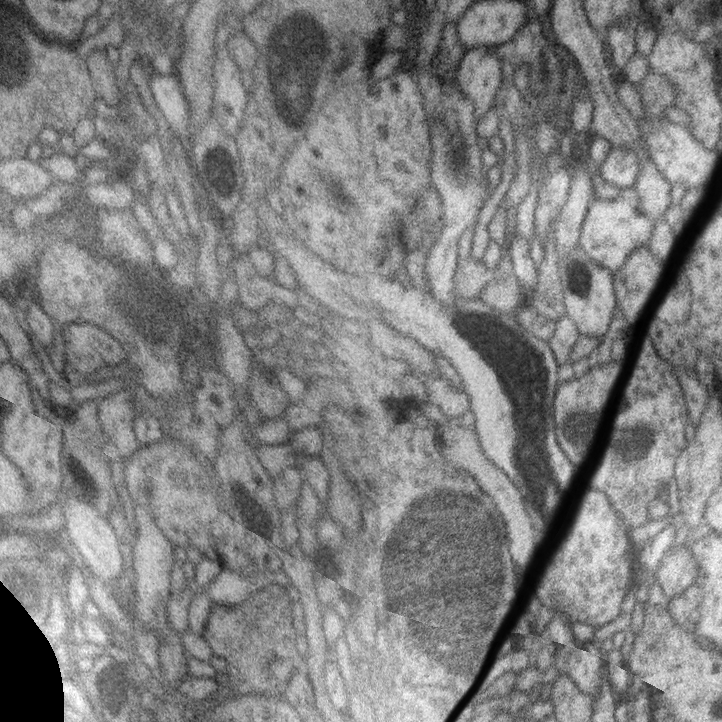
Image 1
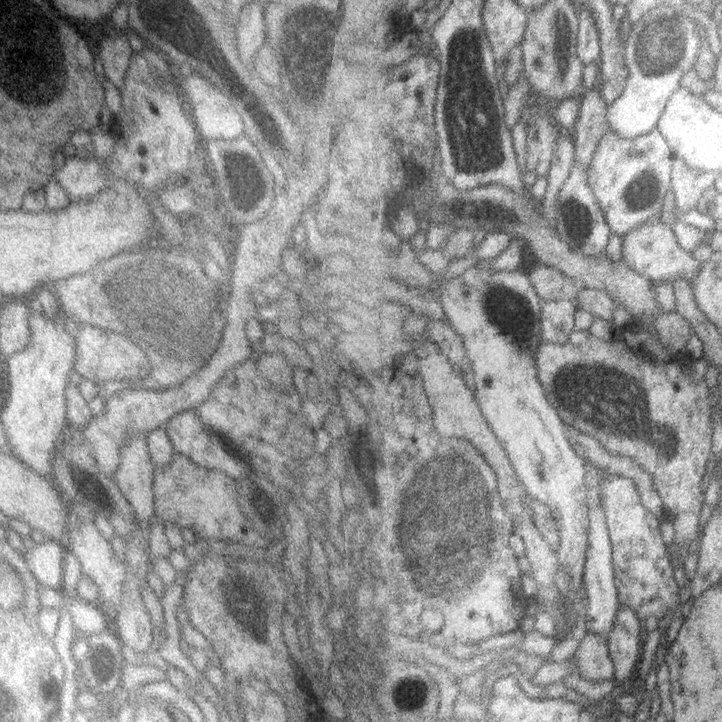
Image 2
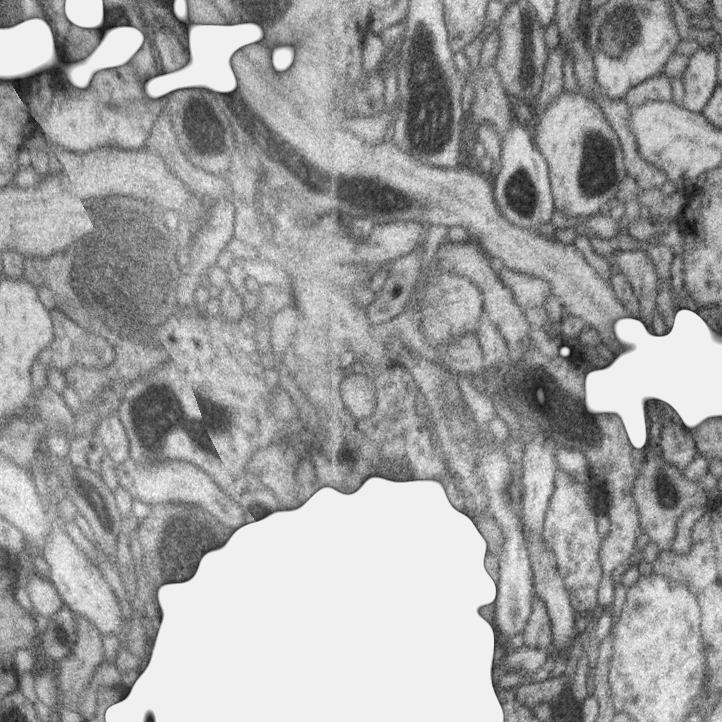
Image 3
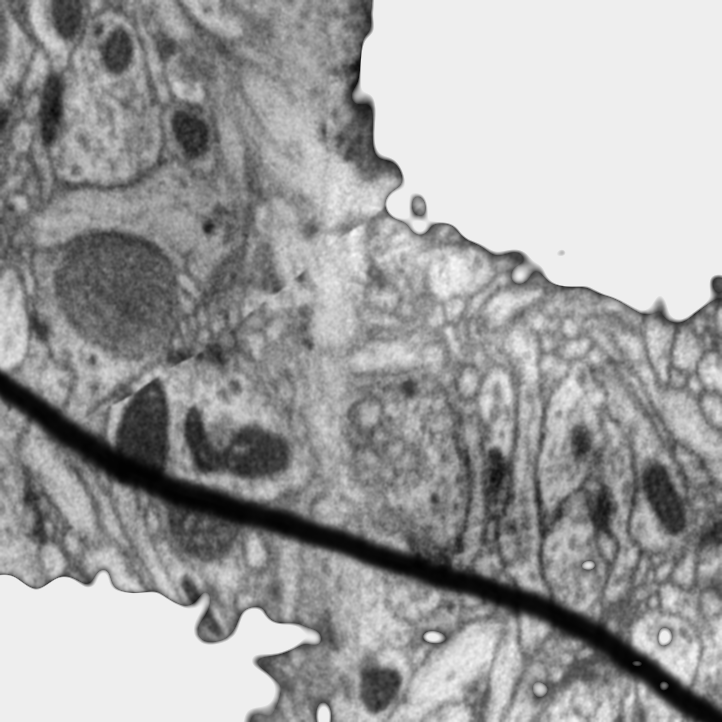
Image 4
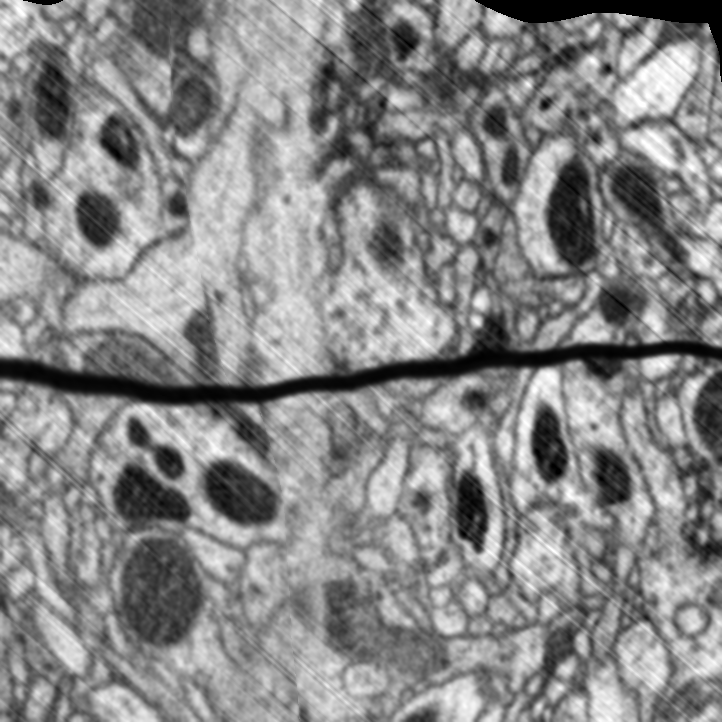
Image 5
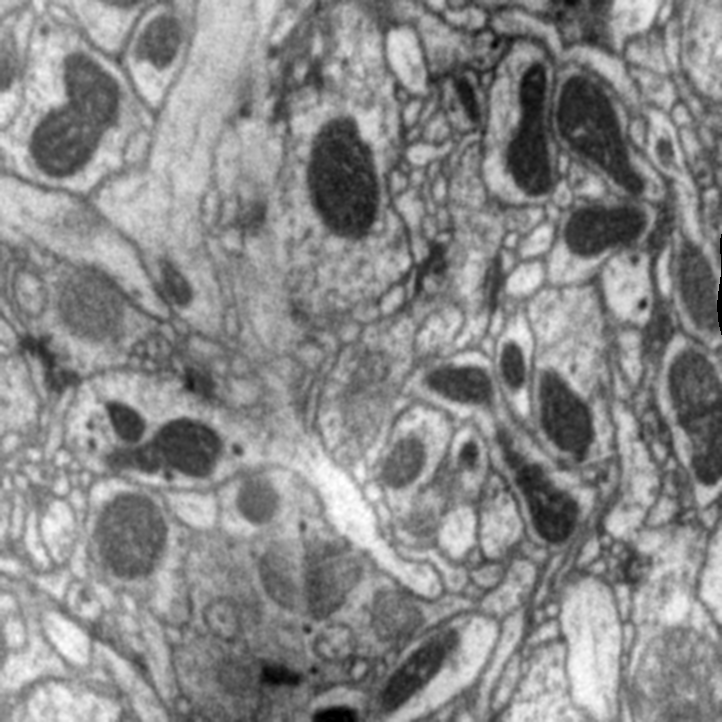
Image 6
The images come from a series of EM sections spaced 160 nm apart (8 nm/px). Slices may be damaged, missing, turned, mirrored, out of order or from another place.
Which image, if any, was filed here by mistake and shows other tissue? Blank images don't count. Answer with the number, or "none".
none

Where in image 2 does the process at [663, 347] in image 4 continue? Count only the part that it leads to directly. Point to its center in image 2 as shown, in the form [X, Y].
[653, 250]

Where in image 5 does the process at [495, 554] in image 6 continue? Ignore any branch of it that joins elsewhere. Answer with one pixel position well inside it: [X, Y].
[542, 562]

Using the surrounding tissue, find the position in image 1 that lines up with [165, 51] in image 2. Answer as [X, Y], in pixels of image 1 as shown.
[143, 52]

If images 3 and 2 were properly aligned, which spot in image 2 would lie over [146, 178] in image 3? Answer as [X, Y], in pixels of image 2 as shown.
[195, 230]

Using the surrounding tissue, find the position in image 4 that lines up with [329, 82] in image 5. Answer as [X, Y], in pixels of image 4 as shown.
[350, 38]

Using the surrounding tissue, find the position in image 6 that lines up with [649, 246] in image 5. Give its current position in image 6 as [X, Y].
[609, 177]

